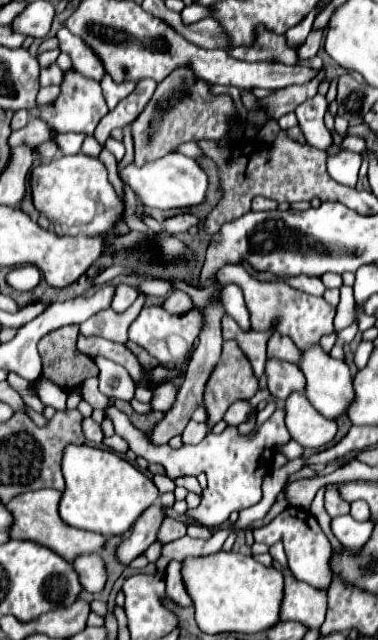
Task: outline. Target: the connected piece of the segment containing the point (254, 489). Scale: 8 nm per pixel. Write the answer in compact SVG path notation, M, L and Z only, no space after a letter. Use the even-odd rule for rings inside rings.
M109 407L105 415L111 417L115 425L115 433L129 443L131 451L145 457L149 463L163 465L169 478L177 478L177 472L192 476L207 473L209 485L207 489L203 489L203 499L199 507L187 509L185 513L185 517L197 521L201 527L207 527L207 529L221 529L229 521L229 515L233 511L247 509L261 501L261 483L263 483L263 477L269 473L267 455L273 455L277 447L291 441L291 435L287 433L287 427L285 427L283 409L277 409L253 435L241 435L237 427L227 427L221 435L209 433L201 443L185 445L181 449L171 449L169 445L151 445L151 441L147 441L147 435L137 427L133 427L129 417L117 407Z

